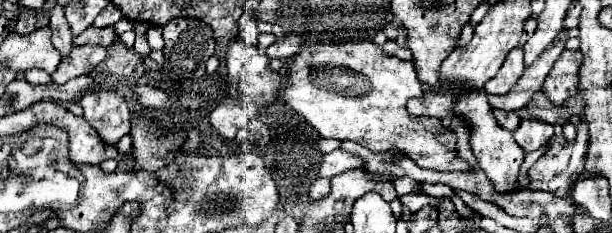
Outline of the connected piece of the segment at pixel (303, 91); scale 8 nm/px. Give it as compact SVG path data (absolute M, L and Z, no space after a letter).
M371 40L359 42L329 42L329 44L315 44L315 52L299 52L287 60L287 86L279 90L279 100L303 116L323 138L337 138L337 140L353 140L371 152L389 152L389 150L403 150L411 160L415 160L421 168L431 170L461 170L469 172L467 162L459 160L455 154L455 134L447 130L437 118L411 118L407 114L405 104L409 98L423 94L423 84L415 78L415 68L411 62L385 56L381 46L373 44Z

